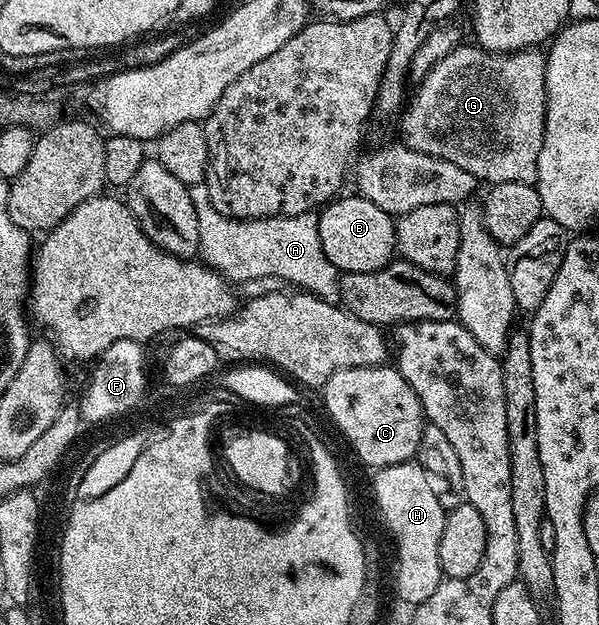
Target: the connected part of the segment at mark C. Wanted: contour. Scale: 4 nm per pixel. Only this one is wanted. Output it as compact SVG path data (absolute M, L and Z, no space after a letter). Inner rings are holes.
M379 366L376 368L349 368L348 370L340 370L336 374L332 374L332 378L328 378L328 382L321 389L320 395L326 399L326 412L330 415L330 420L336 427L342 431L342 436L348 443L354 447L354 452L366 464L371 464L371 469L387 468L393 464L404 464L413 461L418 454L420 446L420 438L422 437L422 429L426 427L428 421L422 414L420 406L420 398L412 390L412 386L408 386L408 382L404 382L404 378L399 374L397 367L394 366Z

